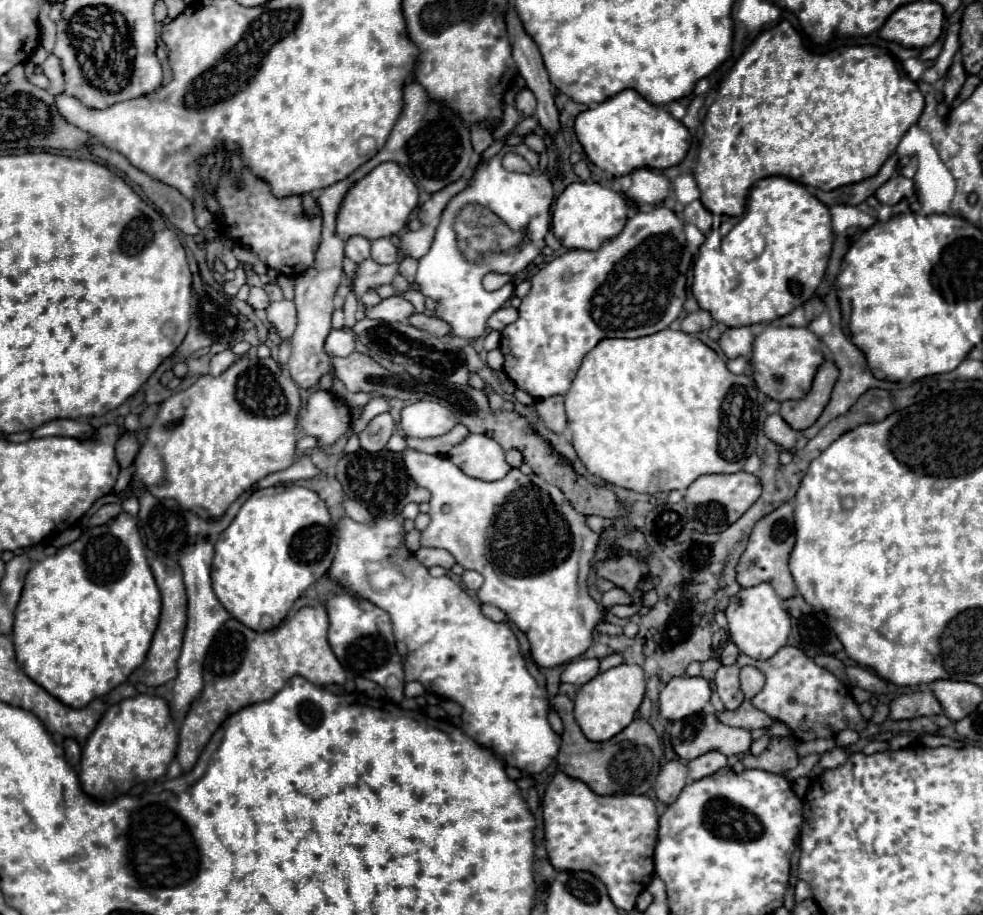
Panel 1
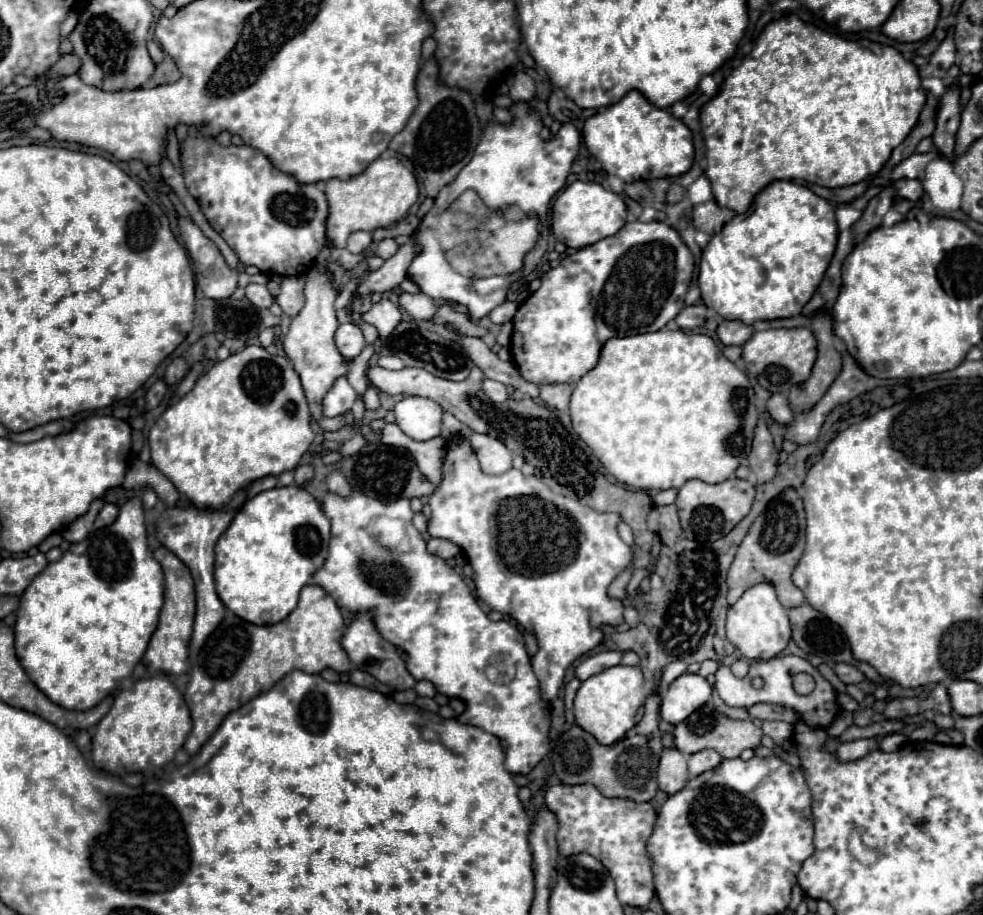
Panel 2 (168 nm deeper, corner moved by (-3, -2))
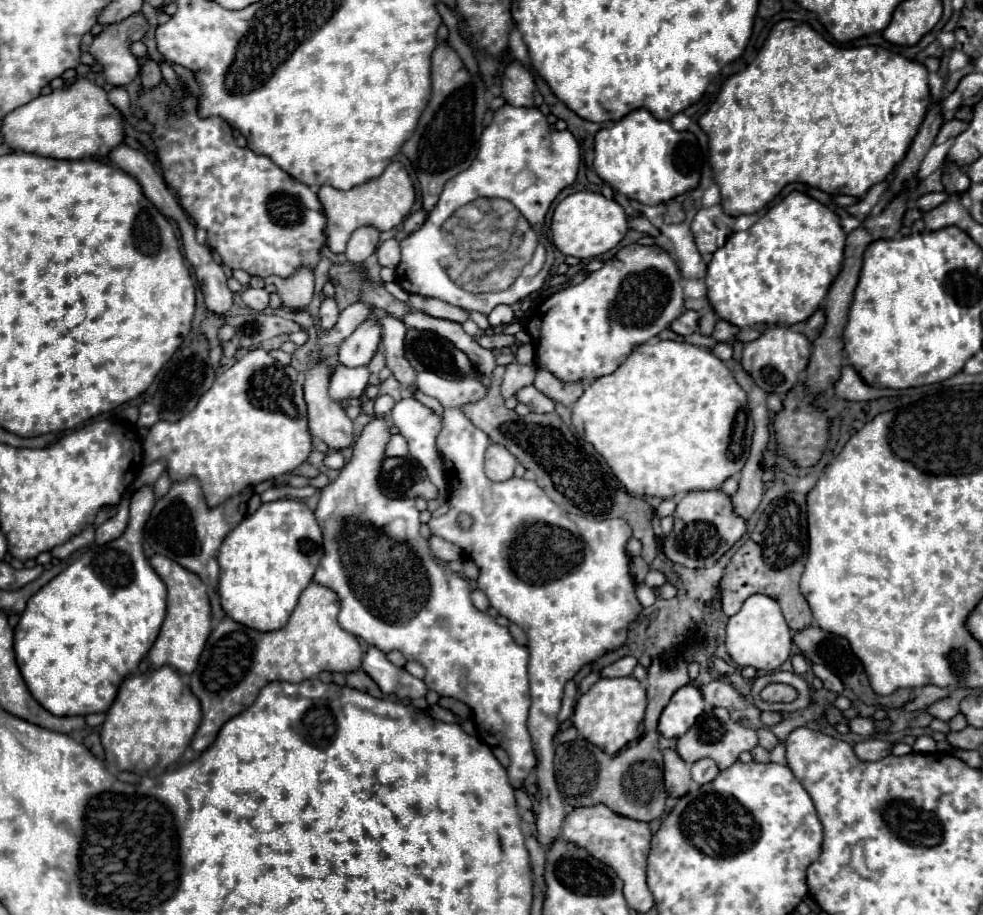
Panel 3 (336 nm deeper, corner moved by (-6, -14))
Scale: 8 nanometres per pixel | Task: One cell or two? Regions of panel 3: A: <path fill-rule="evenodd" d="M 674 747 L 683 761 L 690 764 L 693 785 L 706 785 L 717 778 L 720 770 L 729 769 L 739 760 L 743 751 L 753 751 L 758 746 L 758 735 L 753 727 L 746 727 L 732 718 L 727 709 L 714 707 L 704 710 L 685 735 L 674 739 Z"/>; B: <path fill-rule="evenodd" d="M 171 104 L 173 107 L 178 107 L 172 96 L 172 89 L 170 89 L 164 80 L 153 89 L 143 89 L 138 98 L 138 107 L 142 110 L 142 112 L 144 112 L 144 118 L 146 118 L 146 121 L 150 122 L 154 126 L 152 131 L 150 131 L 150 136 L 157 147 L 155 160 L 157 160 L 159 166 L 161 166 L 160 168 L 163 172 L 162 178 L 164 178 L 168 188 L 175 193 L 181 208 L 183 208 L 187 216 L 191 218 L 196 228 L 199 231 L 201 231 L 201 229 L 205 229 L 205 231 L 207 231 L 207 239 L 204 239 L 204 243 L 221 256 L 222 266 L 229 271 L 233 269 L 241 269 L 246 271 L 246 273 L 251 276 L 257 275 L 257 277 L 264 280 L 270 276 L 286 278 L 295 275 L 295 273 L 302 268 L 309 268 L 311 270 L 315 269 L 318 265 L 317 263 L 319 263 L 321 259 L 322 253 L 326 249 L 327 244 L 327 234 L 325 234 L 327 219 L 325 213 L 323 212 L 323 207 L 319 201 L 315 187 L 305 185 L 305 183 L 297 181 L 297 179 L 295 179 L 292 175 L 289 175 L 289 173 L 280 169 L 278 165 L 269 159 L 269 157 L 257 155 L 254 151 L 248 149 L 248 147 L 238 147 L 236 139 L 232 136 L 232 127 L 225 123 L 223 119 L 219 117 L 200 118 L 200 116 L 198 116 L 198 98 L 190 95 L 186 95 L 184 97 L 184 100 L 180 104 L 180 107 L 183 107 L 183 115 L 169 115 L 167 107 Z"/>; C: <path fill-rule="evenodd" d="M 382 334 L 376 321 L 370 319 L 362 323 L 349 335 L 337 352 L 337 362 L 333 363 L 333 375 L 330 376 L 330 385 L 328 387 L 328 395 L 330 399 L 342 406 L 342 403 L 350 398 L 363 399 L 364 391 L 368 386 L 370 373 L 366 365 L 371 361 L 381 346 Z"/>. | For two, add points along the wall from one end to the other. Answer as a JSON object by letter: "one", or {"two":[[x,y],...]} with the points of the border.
{"A":{"two":[[690,764],[699,758],[707,757],[716,764],[719,770]]},"B":"one","C":{"two":[[337,362],[349,367],[365,366]]}}

